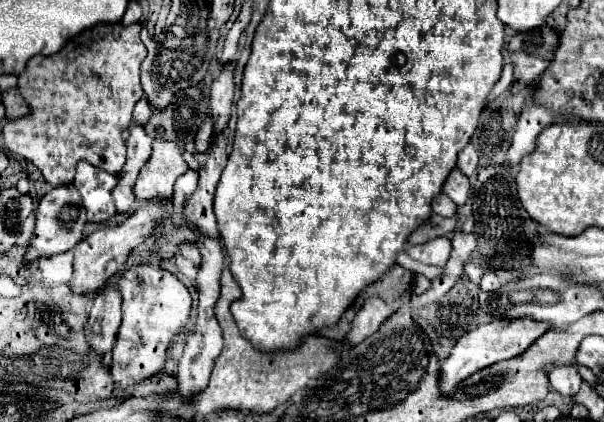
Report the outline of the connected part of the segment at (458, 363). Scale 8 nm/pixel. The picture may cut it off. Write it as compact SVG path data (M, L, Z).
M521 316L513 320L501 320L495 324L483 324L473 332L467 332L461 336L451 350L451 356L443 362L441 368L441 390L443 394L453 394L453 390L469 376L475 374L477 370L483 370L495 362L515 358L523 354L539 336L543 336L551 328L549 320L537 320L533 316Z

